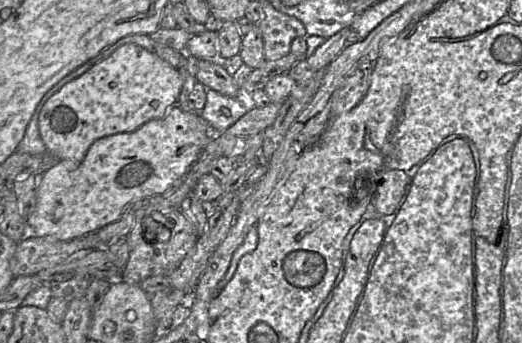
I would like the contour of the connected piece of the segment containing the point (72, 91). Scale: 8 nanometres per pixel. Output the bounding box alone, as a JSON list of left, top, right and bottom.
[39,44,183,162]

